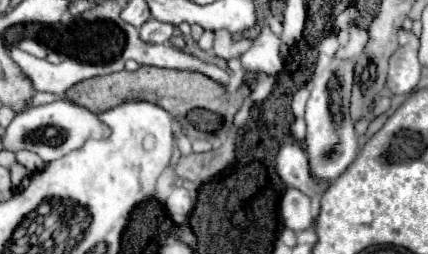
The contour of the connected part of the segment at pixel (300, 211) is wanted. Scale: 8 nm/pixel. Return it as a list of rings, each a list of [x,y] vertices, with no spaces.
[[[288,188],[282,198],[282,220],[294,232],[306,230],[314,220],[310,214],[310,198],[296,188]]]

